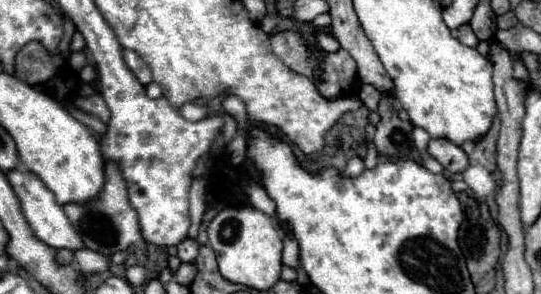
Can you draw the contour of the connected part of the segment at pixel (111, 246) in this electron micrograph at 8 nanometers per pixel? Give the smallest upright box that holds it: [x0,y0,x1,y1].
[62,161,146,267]

